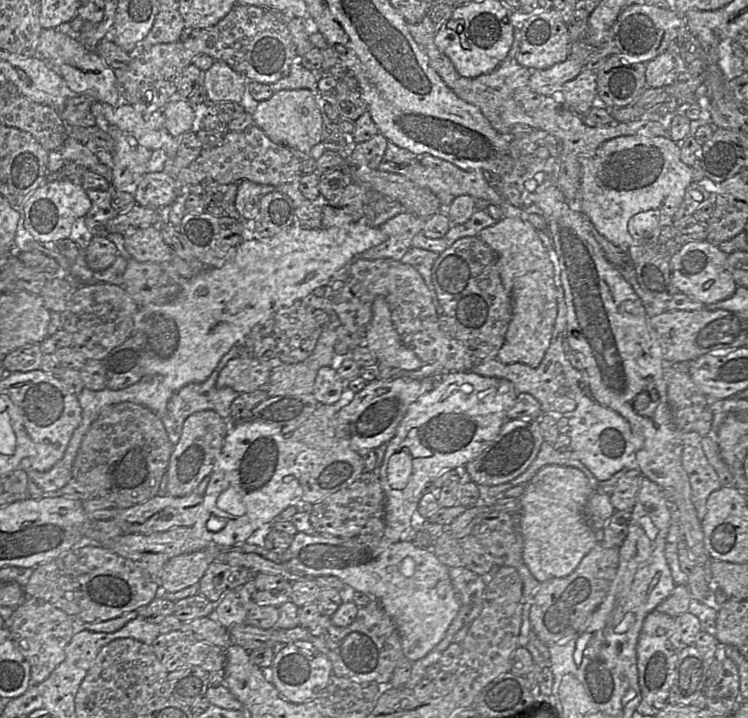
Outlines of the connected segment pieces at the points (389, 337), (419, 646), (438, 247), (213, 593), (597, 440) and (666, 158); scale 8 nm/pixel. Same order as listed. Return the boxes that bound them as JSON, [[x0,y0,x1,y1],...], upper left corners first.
[[367,302,427,370],[284,533,460,662],[413,209,496,254],[198,563,251,603],[570,394,637,481],[580,136,691,252]]

